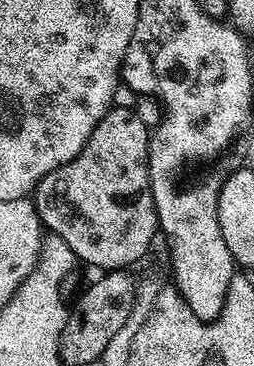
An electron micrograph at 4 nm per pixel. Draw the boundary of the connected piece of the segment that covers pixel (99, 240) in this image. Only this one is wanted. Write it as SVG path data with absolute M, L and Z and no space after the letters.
M113 106L99 120L99 124L95 124L95 128L91 132L91 136L87 140L87 144L83 144L83 148L79 152L79 156L75 156L67 164L63 164L59 168L55 168L47 176L43 176L43 180L37 185L35 193L32 195L31 201L37 207L37 217L40 219L40 225L44 227L52 237L59 238L65 245L65 249L69 251L74 259L77 258L81 262L86 262L89 266L98 266L98 271L108 272L110 270L125 270L129 268L132 262L137 262L149 250L149 245L153 242L153 237L158 237L159 227L157 224L157 213L155 212L155 204L153 203L153 194L149 191L149 136L151 130L143 124L143 120L139 120L133 108L128 106Z

